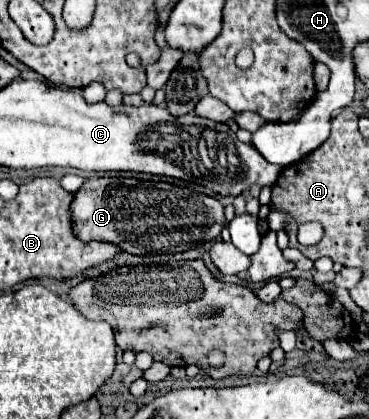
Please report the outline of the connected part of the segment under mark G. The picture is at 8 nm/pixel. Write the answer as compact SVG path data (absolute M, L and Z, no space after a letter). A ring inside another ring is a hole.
M135 177L87 179L71 203L73 233L83 241L101 239L133 255L183 253L213 241L227 227L225 207L211 195L187 193L169 181L143 181Z

